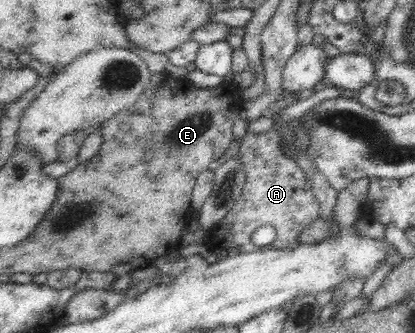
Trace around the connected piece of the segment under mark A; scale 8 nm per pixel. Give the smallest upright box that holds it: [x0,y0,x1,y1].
[205,128,320,259]

